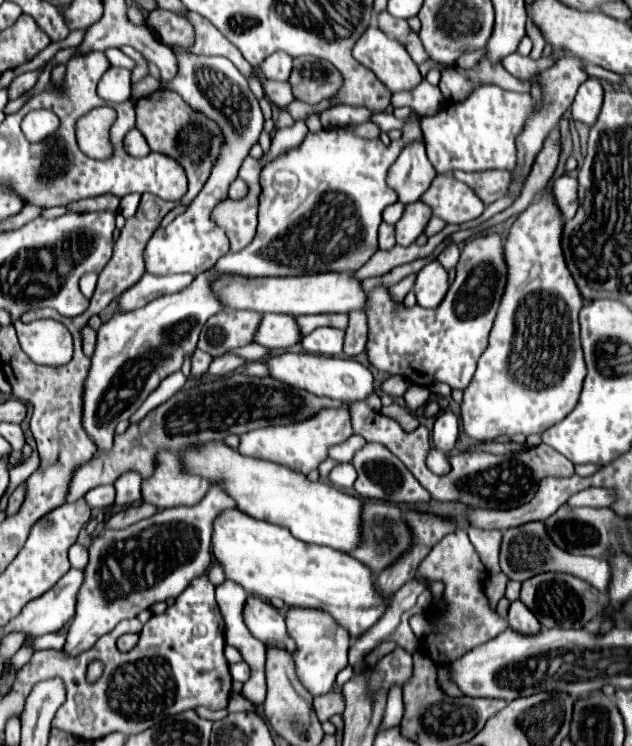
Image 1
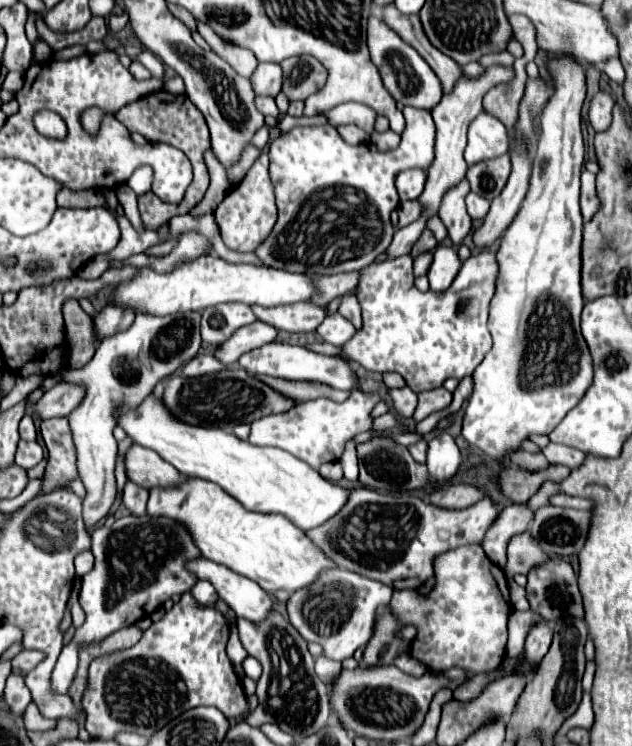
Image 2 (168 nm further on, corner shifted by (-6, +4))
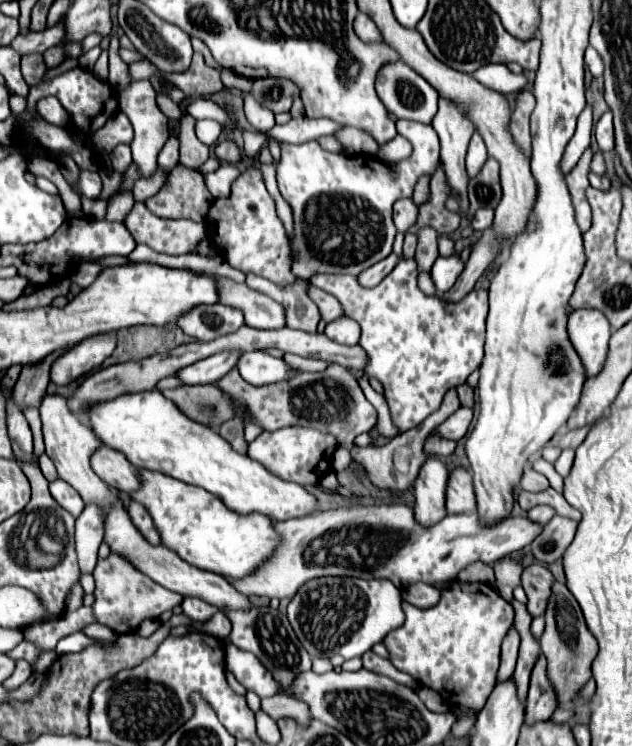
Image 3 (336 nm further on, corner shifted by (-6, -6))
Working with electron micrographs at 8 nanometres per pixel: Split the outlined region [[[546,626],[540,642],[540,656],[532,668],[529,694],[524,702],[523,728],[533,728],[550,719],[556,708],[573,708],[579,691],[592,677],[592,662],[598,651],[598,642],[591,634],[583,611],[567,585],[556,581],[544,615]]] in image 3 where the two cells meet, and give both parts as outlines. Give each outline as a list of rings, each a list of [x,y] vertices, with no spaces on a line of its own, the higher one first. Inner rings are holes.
[[[556,581],[544,618],[546,626],[538,642],[546,659],[547,679],[552,686],[556,707],[558,709],[573,708],[579,691],[592,677],[592,662],[598,651],[598,642],[589,631],[583,611],[566,584]]]
[[[542,653],[532,668],[529,694],[526,697],[523,728],[533,728],[539,722],[548,721],[557,708],[552,686],[547,679],[546,659]]]

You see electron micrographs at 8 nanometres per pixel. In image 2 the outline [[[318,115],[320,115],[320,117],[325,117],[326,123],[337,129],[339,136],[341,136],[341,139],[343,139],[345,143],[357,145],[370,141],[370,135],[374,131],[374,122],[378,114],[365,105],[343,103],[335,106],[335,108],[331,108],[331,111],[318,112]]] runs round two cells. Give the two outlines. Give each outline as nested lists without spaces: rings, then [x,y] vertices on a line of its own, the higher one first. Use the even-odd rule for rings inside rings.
[[[343,103],[331,108],[331,111],[318,112],[318,115],[325,117],[326,123],[335,128],[341,125],[354,125],[371,135],[374,131],[374,122],[378,114],[365,105]]]
[[[341,125],[337,129],[339,136],[347,144],[357,145],[359,143],[368,143],[370,134],[354,125]]]

